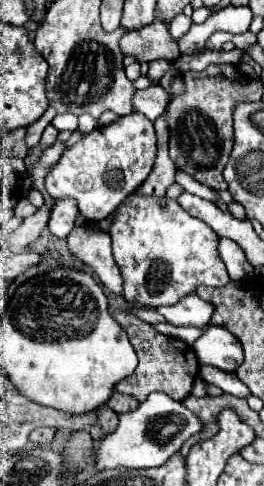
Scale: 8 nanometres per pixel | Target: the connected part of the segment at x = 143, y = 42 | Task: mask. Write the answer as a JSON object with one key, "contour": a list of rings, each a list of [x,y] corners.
{"contour":[[[153,21],[145,29],[125,33],[119,39],[119,49],[123,55],[135,57],[139,63],[149,63],[155,59],[167,59],[169,63],[175,63],[179,59],[177,41],[171,39],[163,21]]]}

